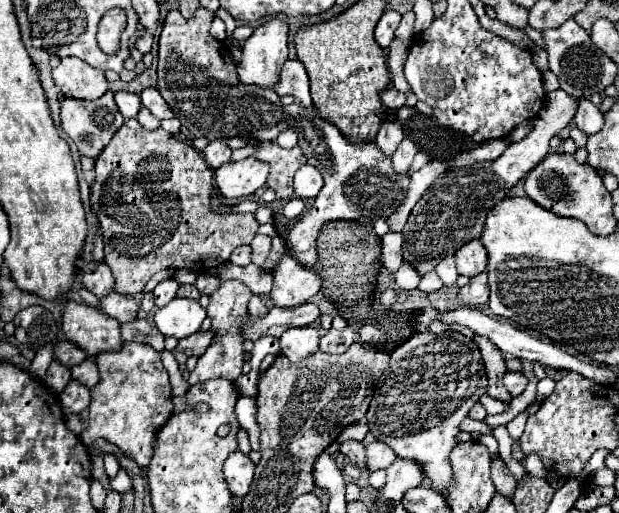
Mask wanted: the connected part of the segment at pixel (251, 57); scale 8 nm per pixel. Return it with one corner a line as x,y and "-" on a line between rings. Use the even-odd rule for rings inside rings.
277,17
263,21
241,47
239,79
259,87
273,87
279,79
281,65
287,61
287,39
287,21

